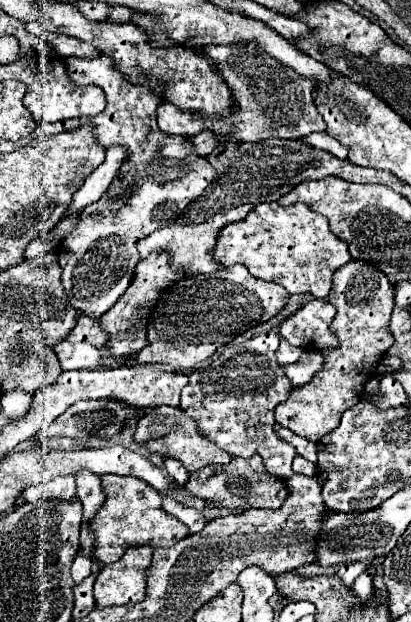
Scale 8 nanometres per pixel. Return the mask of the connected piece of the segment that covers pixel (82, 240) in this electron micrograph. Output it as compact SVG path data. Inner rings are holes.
M96 55L92 59L64 59L66 73L77 86L98 85L106 93L106 109L96 117L66 119L52 125L37 124L24 141L46 137L63 131L74 131L82 123L88 123L96 131L96 141L102 149L120 145L128 151L120 171L124 171L124 183L132 183L132 191L124 199L108 199L104 193L96 203L84 207L76 219L70 235L64 237L57 251L62 268L61 282L74 309L90 317L100 317L108 311L118 297L128 289L134 267L138 263L136 243L156 229L164 227L164 221L174 221L214 179L212 165L196 155L192 143L180 135L164 135L157 125L157 108L160 97L146 87L128 83L116 73L112 59Z

